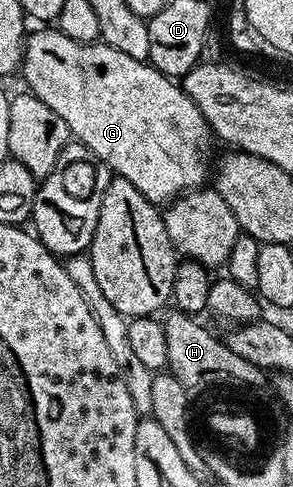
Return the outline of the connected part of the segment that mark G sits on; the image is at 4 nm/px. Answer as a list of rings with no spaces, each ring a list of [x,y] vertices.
[[[51,29],[51,31],[35,31],[32,35],[30,32],[26,36],[21,64],[22,75],[24,81],[27,82],[26,90],[30,94],[36,95],[41,101],[45,101],[45,105],[49,105],[49,109],[53,109],[53,113],[57,113],[65,120],[65,125],[69,125],[72,136],[78,142],[85,144],[90,149],[92,155],[100,163],[104,163],[118,178],[129,181],[129,185],[136,187],[149,202],[156,205],[166,205],[172,199],[188,191],[202,188],[206,184],[203,183],[206,179],[208,182],[209,167],[207,171],[207,158],[211,155],[211,139],[213,140],[211,127],[205,121],[201,111],[197,109],[197,105],[193,105],[193,101],[183,92],[182,86],[172,76],[162,75],[158,69],[151,66],[150,62],[129,57],[102,41],[94,43],[73,41],[73,37],[65,37],[65,33],[61,33],[57,29]]]

